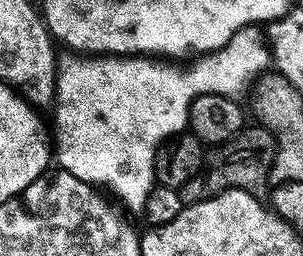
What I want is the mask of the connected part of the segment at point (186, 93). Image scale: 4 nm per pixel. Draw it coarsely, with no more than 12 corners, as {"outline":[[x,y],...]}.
{"outline":[[259,25],[179,65],[67,51],[53,157],[135,215],[197,95],[272,64]]}

